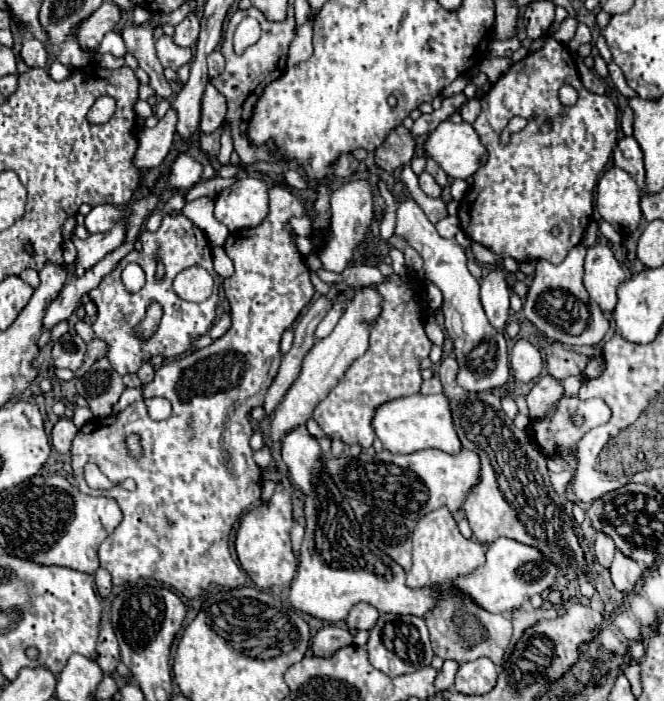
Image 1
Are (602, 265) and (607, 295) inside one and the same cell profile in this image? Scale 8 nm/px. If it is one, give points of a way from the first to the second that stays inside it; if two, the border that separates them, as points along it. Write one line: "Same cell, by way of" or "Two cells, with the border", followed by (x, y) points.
Same cell, by way of (598, 280)

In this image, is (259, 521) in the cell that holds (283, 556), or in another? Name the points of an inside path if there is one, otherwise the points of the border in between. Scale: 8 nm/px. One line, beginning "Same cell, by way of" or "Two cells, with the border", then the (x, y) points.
Same cell, by way of (275, 543)

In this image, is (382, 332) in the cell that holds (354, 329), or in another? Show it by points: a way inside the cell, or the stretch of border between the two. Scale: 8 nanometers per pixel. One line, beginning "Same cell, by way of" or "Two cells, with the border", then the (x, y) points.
Two cells, with the border (358, 358), (365, 355), (365, 352), (369, 349), (371, 330), (377, 318), (381, 315), (382, 305)

